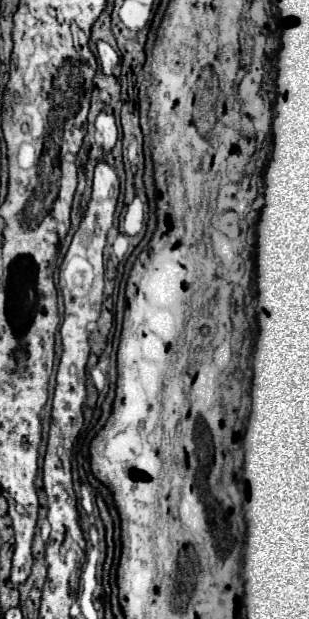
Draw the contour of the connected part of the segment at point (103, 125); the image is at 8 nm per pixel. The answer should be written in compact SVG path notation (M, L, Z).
M101 112L97 116L97 122L95 122L95 128L97 132L101 134L101 140L103 140L103 150L111 150L117 142L117 124L115 124L115 116L111 112Z

